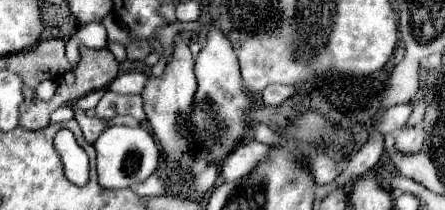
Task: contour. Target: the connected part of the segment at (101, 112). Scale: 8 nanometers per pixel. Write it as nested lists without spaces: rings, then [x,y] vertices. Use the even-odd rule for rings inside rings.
[[[107,90],[105,96],[99,100],[95,114],[99,118],[113,118],[117,114],[131,114],[137,120],[145,120],[143,98],[141,98],[141,94],[117,94],[117,92]]]

